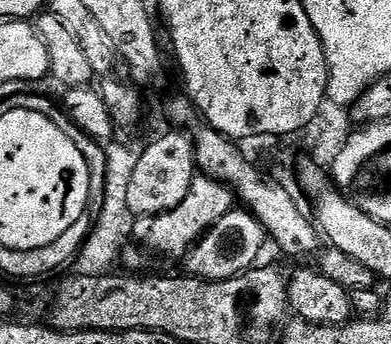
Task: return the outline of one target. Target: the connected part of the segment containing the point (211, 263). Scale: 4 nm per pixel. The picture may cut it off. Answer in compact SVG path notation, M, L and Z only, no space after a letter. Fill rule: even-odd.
M246 210L229 212L216 226L202 235L202 239L186 253L184 257L185 271L196 280L213 282L216 280L230 280L233 276L240 276L250 271L259 263L258 255L262 247L268 244L267 232L261 223Z

